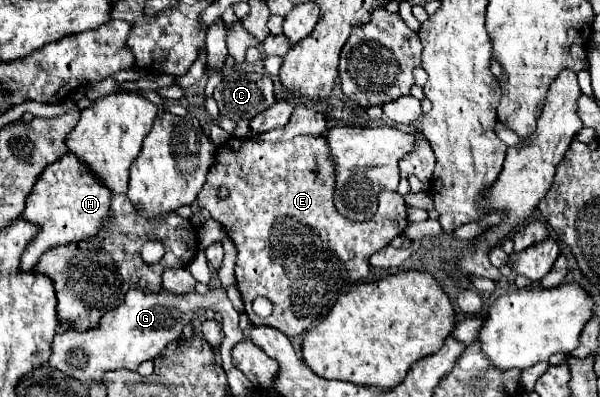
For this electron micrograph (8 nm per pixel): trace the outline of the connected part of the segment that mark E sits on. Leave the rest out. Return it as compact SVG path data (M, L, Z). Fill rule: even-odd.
M301 135L301 137L295 137L293 141L275 141L275 143L269 143L269 141L257 141L257 139L251 139L251 137L231 137L227 141L223 141L219 147L217 147L217 153L215 153L215 163L211 167L211 173L207 173L207 181L203 185L203 189L199 191L199 197L197 197L197 205L201 209L207 209L211 213L211 217L215 221L219 221L223 227L225 227L225 233L233 239L239 255L237 255L237 265L235 265L235 277L237 277L237 289L241 293L241 299L245 303L245 313L249 315L249 321L253 325L269 325L269 327L275 327L279 329L281 333L285 333L287 337L299 337L301 333L305 333L307 329L311 329L313 325L317 325L327 313L329 309L335 305L337 297L333 297L337 291L341 291L345 285L357 285L361 281L365 281L365 277L369 275L371 267L369 267L369 257L387 247L397 235L401 235L407 227L407 209L405 209L405 201L403 197L397 193L397 191L381 191L378 195L378 208L377 213L367 221L367 223L355 223L355 221L349 221L347 217L343 217L337 209L335 209L334 193L335 193L335 165L329 157L329 151L327 151L327 141L325 137L319 135ZM221 185L227 185L229 187L229 197L227 199L219 199L217 197L217 191ZM255 297L267 297L271 303L273 303L273 313L271 317L267 319L261 319L253 313L251 309L251 303Z

